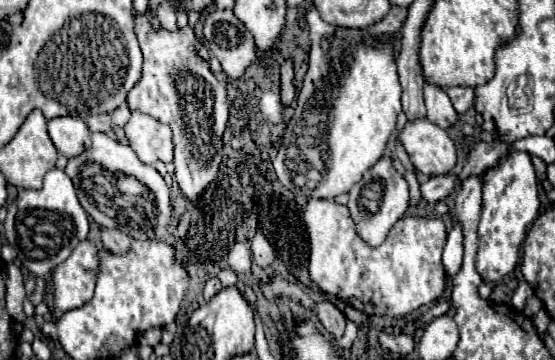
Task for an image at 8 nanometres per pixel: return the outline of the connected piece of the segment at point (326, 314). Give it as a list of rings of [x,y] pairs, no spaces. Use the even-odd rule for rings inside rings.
[[[328,300],[320,302],[320,322],[322,326],[332,334],[332,336],[344,336],[344,326],[346,326],[346,316]]]

